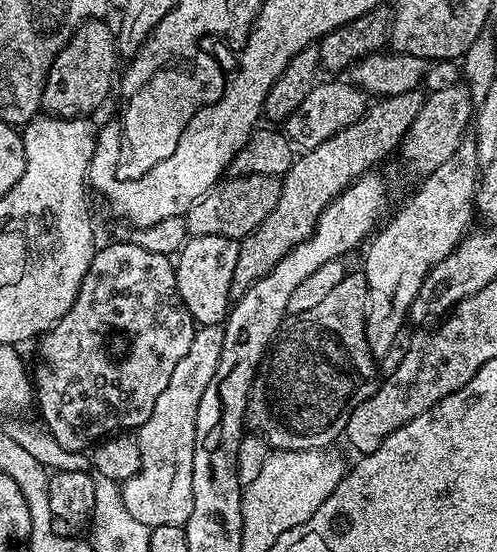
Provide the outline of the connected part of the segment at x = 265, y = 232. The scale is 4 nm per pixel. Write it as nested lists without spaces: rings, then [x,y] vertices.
[[[420,89],[403,92],[399,96],[382,97],[380,100],[374,101],[377,103],[374,106],[372,103],[366,109],[365,115],[359,120],[355,120],[355,124],[335,132],[335,136],[323,140],[323,144],[319,144],[315,148],[304,151],[300,156],[294,157],[289,170],[281,178],[281,191],[279,192],[279,200],[275,203],[275,208],[271,208],[271,212],[267,212],[267,220],[263,220],[263,224],[259,224],[259,228],[255,228],[248,236],[240,239],[239,260],[235,260],[235,274],[231,284],[231,294],[233,296],[239,296],[243,292],[247,292],[247,288],[251,286],[256,278],[263,277],[275,264],[279,264],[279,260],[283,260],[283,256],[287,256],[287,252],[291,252],[293,246],[307,240],[311,236],[323,208],[331,200],[335,200],[335,196],[344,192],[352,182],[357,181],[362,174],[370,173],[376,167],[373,165],[380,158],[385,157],[392,150],[394,153],[400,147],[401,139],[409,131],[415,116],[419,116],[419,112],[425,106],[425,99],[426,95]]]

